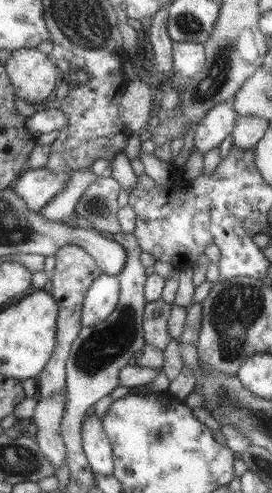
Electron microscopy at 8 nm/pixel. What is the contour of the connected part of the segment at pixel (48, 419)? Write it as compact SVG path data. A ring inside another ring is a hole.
M59 391L49 399L41 399L35 404L31 422L35 425L34 439L41 453L51 463L53 471L57 471L63 465L65 459L65 443L59 435L59 424L65 412L65 400L67 391Z

